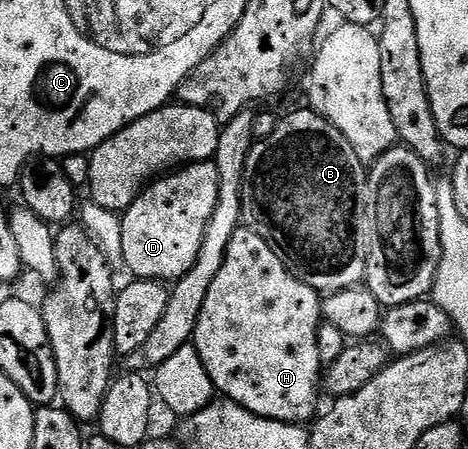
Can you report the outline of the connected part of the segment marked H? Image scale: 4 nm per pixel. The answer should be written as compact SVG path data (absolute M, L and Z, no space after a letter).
M238 228L231 236L229 247L223 260L223 268L219 268L219 276L215 276L215 281L211 284L211 289L207 292L207 300L203 300L203 312L199 312L199 324L193 333L192 345L199 352L199 360L203 360L203 368L207 368L207 376L211 376L211 384L218 395L224 396L228 401L239 404L247 408L260 418L275 420L276 422L290 422L296 426L309 424L318 417L317 410L317 389L320 391L323 386L323 363L319 360L319 336L317 330L323 321L323 298L316 290L303 284L295 275L285 267L284 260L272 250L255 232L247 228Z

